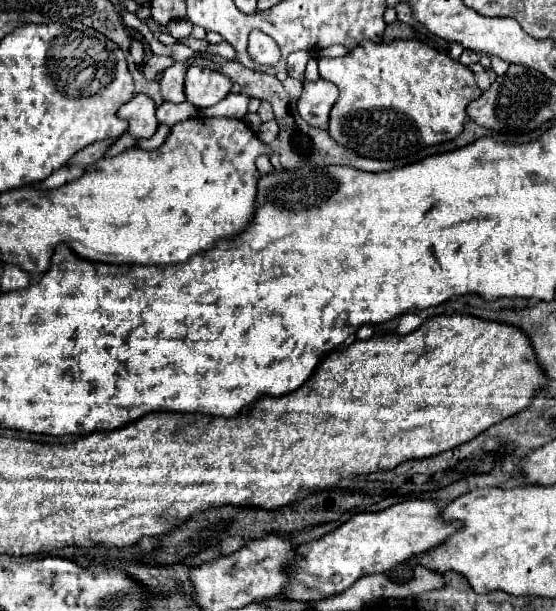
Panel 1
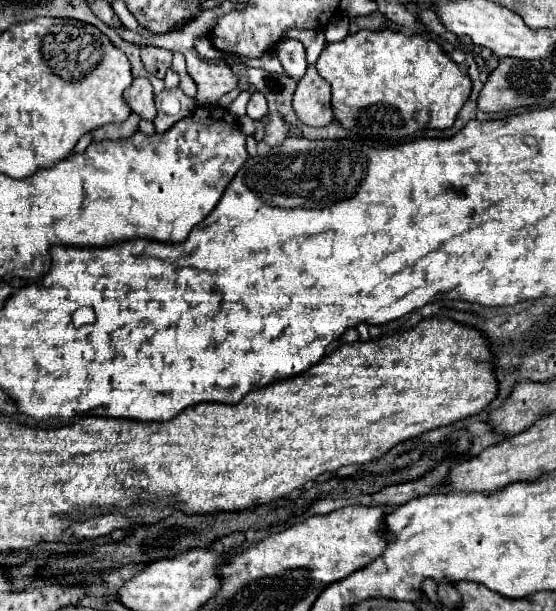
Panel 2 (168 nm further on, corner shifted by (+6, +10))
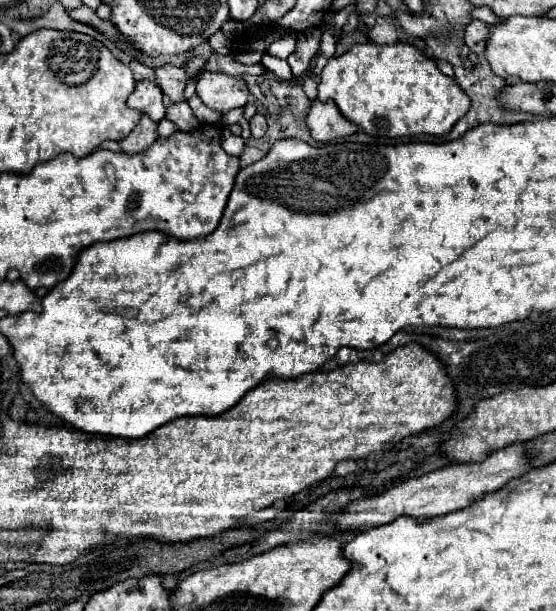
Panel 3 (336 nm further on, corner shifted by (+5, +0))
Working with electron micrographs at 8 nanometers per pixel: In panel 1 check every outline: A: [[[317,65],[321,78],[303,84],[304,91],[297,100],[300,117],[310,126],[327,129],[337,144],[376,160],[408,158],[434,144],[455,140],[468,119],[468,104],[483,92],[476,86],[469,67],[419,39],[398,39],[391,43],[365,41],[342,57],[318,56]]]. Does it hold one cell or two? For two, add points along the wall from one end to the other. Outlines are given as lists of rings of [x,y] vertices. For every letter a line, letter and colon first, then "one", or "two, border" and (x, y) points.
A: two, border (321, 77), (329, 80), (338, 91), (338, 95), (330, 108), (327, 128)

